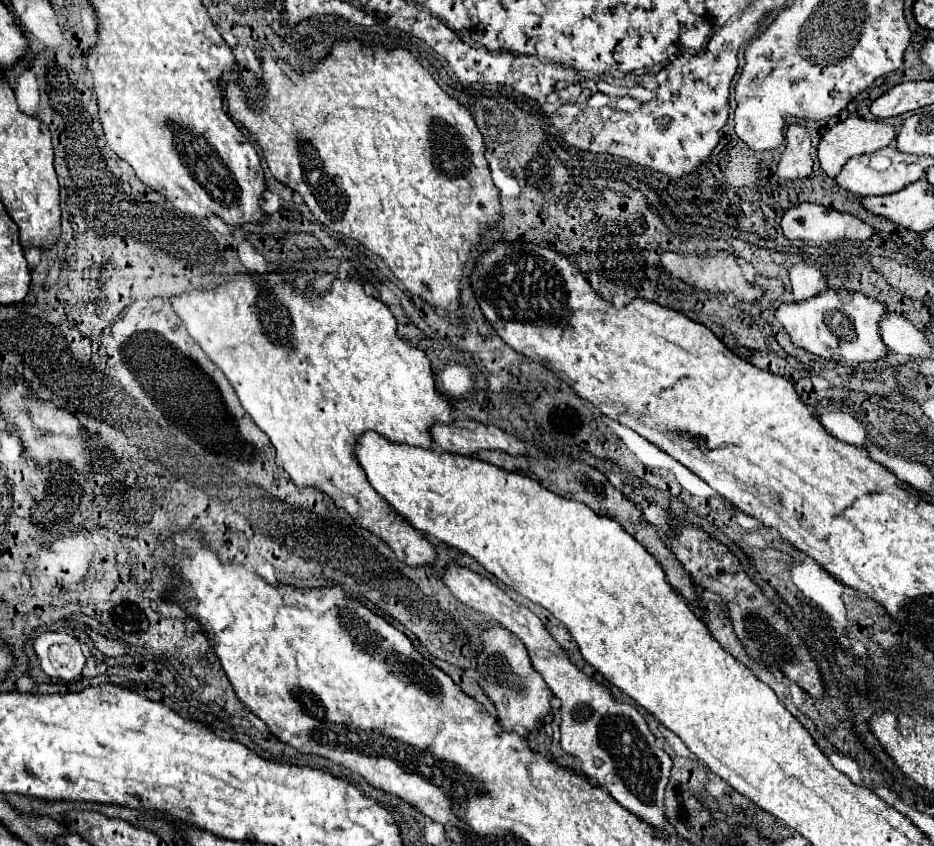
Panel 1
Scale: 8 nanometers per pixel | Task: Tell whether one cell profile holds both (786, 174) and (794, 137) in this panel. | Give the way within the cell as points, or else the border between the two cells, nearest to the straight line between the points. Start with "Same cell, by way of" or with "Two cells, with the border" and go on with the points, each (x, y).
Same cell, by way of (793, 157)

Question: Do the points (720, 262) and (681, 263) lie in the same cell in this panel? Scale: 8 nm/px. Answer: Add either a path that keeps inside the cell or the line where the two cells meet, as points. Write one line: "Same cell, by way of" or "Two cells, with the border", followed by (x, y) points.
Same cell, by way of (701, 263)

